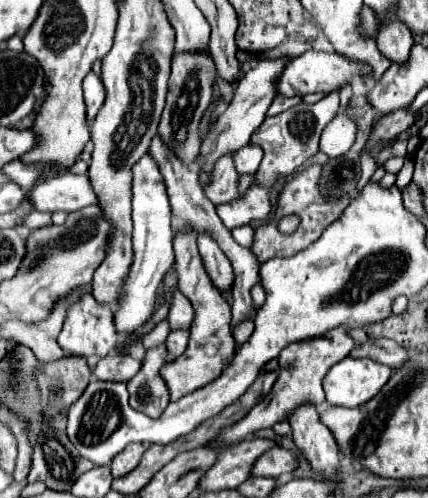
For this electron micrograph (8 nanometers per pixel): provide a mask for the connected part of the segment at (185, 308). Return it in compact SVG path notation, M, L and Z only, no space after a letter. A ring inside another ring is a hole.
M174 290L174 296L172 296L172 306L170 306L170 312L168 312L168 322L170 322L172 330L190 328L190 322L192 322L190 302L178 290Z

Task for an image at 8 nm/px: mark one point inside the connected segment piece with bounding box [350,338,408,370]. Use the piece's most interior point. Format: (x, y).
(387, 352)

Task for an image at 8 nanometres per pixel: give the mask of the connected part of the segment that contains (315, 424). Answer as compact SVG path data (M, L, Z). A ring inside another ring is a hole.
M312 404L298 408L292 418L292 440L310 462L312 470L318 474L326 474L328 470L338 470L338 444L330 430L320 422L318 412Z

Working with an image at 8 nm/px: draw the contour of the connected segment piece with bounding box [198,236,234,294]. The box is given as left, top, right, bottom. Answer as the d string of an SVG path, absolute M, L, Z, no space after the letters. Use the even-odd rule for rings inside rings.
M198 236L198 250L212 286L220 294L226 294L234 282L234 276L224 252L218 248L218 244L214 244L214 240L210 240L210 236Z

